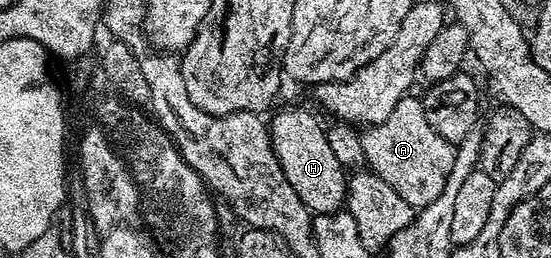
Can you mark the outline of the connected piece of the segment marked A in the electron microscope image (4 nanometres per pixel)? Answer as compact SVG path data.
M407 96L392 108L392 116L375 126L365 127L361 131L364 144L366 166L384 184L389 184L403 200L415 208L432 204L440 192L444 192L444 184L448 184L448 172L452 172L455 143L444 140L432 124L428 124L428 116L424 116L421 97Z

